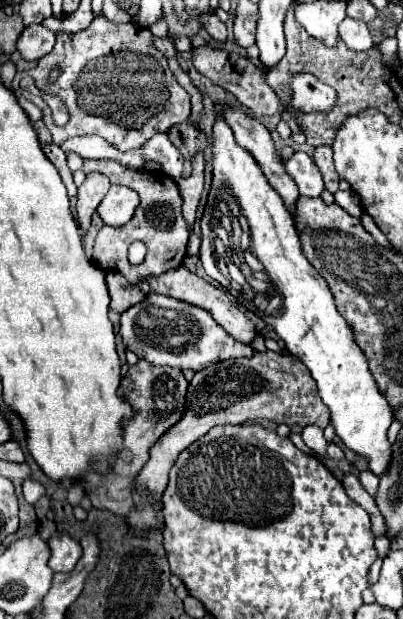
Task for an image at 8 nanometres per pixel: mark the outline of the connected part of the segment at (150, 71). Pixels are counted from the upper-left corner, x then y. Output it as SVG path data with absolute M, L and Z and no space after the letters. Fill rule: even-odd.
M94 17L88 29L78 33L58 31L54 49L44 55L34 69L28 71L42 91L58 93L70 111L66 127L58 127L52 121L50 107L36 95L28 95L32 103L42 107L44 123L52 131L56 145L62 145L68 137L100 135L120 151L140 147L158 131L168 131L174 125L188 121L190 97L178 85L174 73L168 67L164 53L154 47L154 35L150 29L126 23L114 27L106 17ZM58 67L60 75L50 83L52 69Z

